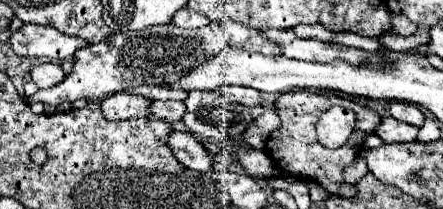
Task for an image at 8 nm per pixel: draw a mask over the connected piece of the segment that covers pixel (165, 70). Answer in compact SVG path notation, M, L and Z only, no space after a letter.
M210 22L208 26L196 28L196 30L184 30L174 24L164 26L150 26L140 32L116 32L108 36L108 40L80 48L76 52L76 64L72 74L66 76L64 82L38 90L34 96L28 96L26 102L42 102L44 106L60 106L64 102L74 102L78 98L86 100L100 100L108 94L120 92L130 86L150 84L156 86L160 82L174 82L178 80L186 70L192 66L204 62L206 58L218 54L220 50L236 46L236 48L248 48L266 56L274 56L276 52L282 52L276 42L268 42L260 30L248 28L244 24L236 22Z

